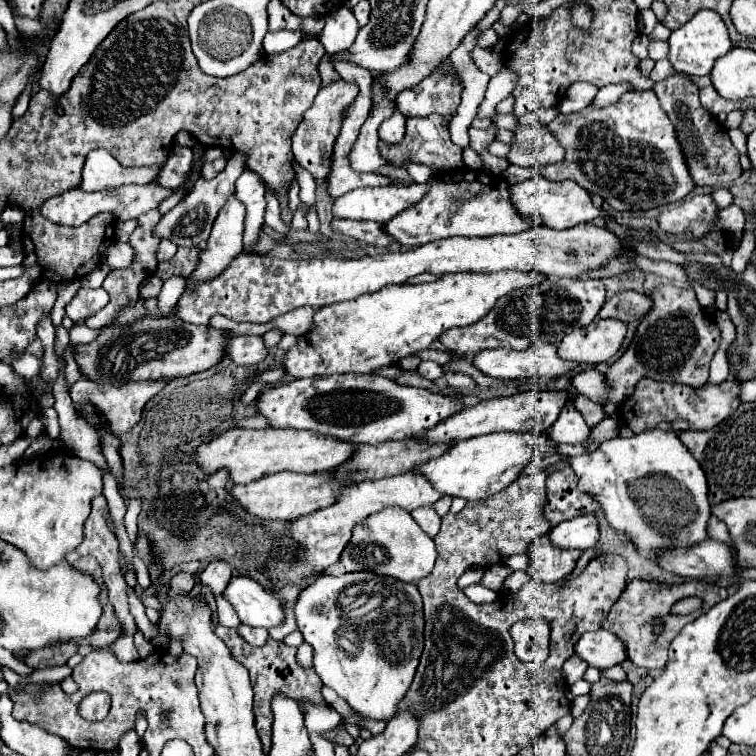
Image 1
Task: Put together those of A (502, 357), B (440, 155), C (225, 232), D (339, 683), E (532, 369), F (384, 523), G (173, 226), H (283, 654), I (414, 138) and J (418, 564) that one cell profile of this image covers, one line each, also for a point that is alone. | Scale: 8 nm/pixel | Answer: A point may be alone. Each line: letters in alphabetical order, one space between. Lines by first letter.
A E
B I
C
D
F J
G
H

